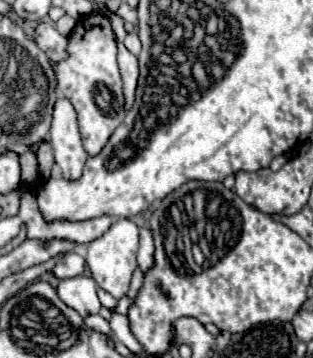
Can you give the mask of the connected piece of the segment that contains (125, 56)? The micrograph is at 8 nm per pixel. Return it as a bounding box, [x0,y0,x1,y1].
[117,40,138,110]

